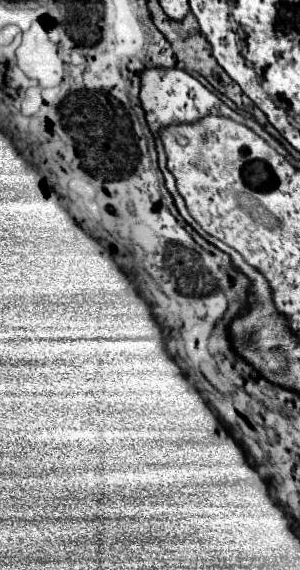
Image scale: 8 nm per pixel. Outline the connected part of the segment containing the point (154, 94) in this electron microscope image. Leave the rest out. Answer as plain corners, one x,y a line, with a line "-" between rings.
165,67
143,69
143,71
141,71
141,91
139,91
139,99
141,99
141,107
143,107
143,111
145,111
147,125
149,125
151,133
153,133
153,137
155,137
155,147
157,147
157,157
159,157
159,169
161,169
161,173
163,173
163,177
165,177
165,187
167,187
167,191
171,193
179,215
181,215
183,221
185,221
189,227
193,227
205,241
209,241
209,243
215,245
215,247
221,245
221,243
219,243
217,239
213,239
209,233
201,231
201,227
199,227
199,225
193,221
193,217
187,213
185,201
181,199
181,195
177,193
177,187
175,187
175,183
173,183
173,175
167,171
167,165
165,165
165,163
167,163
167,157
165,157
163,145
161,145
161,141
159,141
159,129
165,127
165,125
171,125
171,123
191,123
191,121
197,121
197,119
201,119
201,117
205,117
205,115
223,115
223,117
231,117
231,119
235,119
235,121
239,121
239,123
251,127
257,135
261,135
261,137
263,137
273,149
277,149
279,153
283,153
283,147
281,147
269,133
265,133
265,131
261,129
261,125
259,125
255,119
243,117
243,115
235,113
233,109
229,109
215,93
211,93
207,87
203,87
195,77
191,77
191,75
189,75
187,71
183,71
183,69
177,69
177,67
171,67
171,69
165,69

